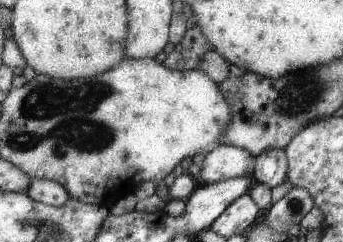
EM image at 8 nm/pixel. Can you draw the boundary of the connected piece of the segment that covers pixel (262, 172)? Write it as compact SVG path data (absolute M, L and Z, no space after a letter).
M270 148L255 157L253 177L268 188L280 186L287 179L287 154L284 149Z

